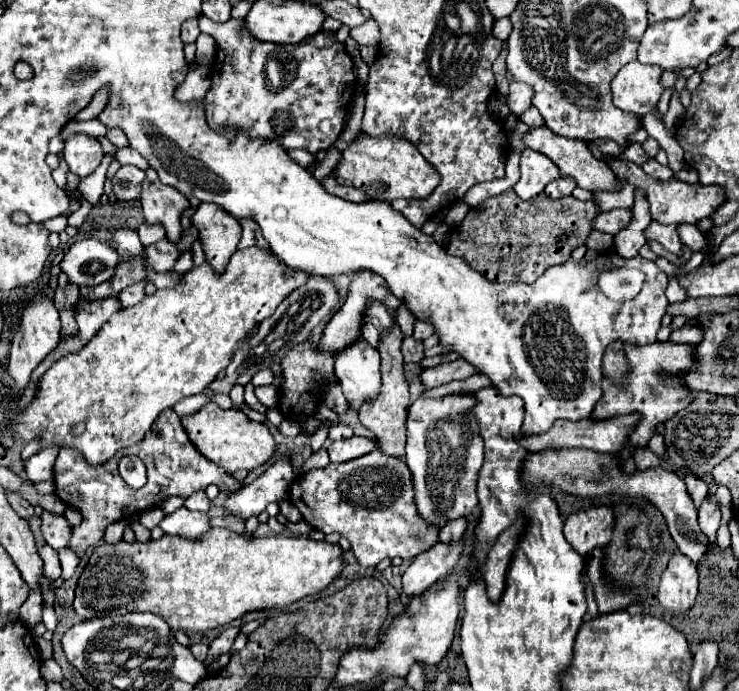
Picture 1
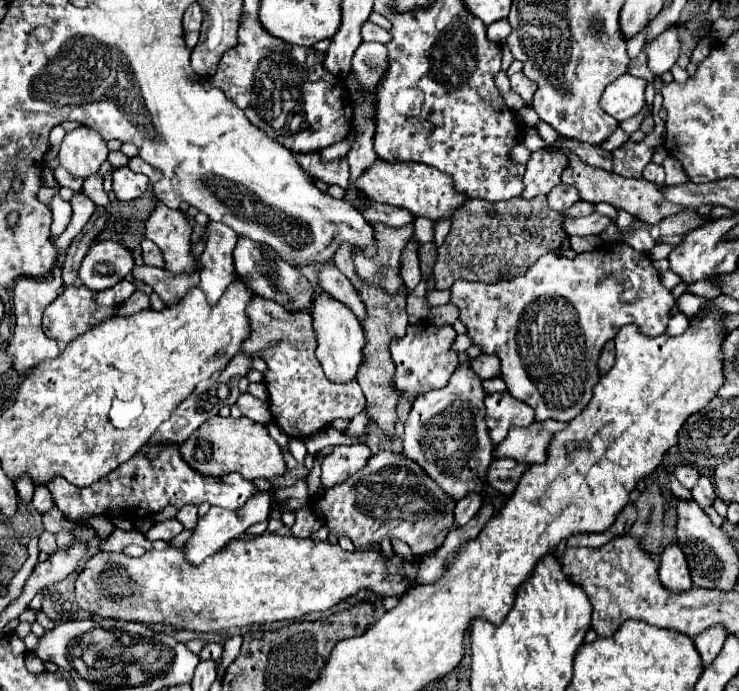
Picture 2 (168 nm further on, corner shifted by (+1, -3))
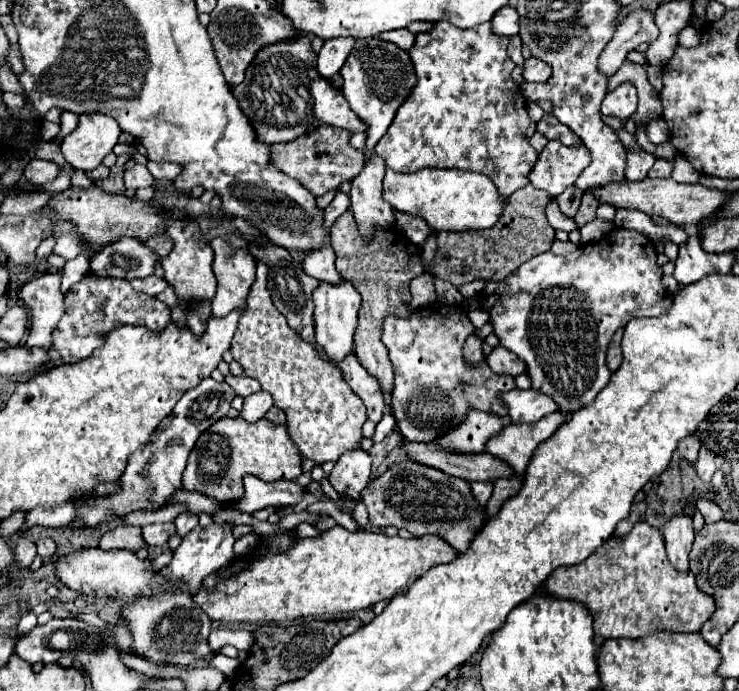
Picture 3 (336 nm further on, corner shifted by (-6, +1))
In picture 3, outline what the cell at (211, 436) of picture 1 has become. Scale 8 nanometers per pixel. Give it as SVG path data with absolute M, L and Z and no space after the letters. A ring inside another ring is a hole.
M241 416L221 418L199 436L191 450L183 472L183 488L187 492L203 492L205 496L229 504L243 498L243 476L251 474L263 482L295 480L303 472L301 464L303 456L299 448L295 448L285 425L273 424L269 420L249 424Z

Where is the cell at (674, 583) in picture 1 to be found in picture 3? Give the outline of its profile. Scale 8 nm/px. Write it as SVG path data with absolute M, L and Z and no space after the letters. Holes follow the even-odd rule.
M677 512L663 528L667 556L679 570L689 568L689 552L693 544L693 514Z

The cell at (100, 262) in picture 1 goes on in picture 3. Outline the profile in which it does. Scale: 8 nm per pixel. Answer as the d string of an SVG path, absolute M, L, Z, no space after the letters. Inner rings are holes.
M121 238L115 244L105 246L91 258L91 272L97 276L113 276L123 280L145 278L155 272L159 256L147 248L147 244L135 238Z

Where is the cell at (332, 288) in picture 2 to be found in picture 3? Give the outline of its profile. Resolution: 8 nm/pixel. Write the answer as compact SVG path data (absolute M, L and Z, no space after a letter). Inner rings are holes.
M329 244L307 252L301 266L303 266L303 272L307 272L307 276L311 276L311 278L317 278L317 280L329 282L329 284L341 282L341 276L335 270L335 252Z

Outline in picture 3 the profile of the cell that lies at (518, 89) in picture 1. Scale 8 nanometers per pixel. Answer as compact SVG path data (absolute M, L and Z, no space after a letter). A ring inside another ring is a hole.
M527 58L523 66L523 76L527 82L547 82L551 78L551 66L539 58Z

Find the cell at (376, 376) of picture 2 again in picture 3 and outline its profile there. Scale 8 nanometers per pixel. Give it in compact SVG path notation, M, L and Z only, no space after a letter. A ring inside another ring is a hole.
M351 210L343 212L335 220L329 234L331 246L337 254L337 272L345 280L349 280L363 298L359 308L359 326L355 332L355 356L369 370L369 374L373 374L381 382L381 388L385 392L391 392L393 368L387 354L387 346L381 342L383 318L389 314L397 314L403 318L411 314L411 310L407 308L407 302L411 300L409 282L425 272L421 248L407 240L407 236L401 230L395 230L395 226L391 230L377 232L377 236L373 236L371 240L363 240L363 236L359 236Z

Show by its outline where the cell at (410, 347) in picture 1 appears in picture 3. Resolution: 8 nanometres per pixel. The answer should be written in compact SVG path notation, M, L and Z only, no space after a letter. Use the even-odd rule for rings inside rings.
M433 302L429 308L415 310L407 318L387 316L383 324L381 340L389 348L395 370L389 412L403 440L433 442L435 436L441 436L447 428L463 424L463 416L467 416L469 410L491 412L501 418L507 416L507 406L499 400L499 394L513 390L515 378L503 378L491 372L485 360L477 366L465 364L463 342L475 326L463 306Z

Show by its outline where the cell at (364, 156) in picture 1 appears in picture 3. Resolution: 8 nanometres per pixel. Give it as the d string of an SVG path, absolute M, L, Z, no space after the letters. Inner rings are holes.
M387 168L383 180L383 198L393 206L393 210L421 216L435 232L467 232L491 228L497 224L499 212L505 204L505 198L499 196L495 184L487 176L439 168L423 168L413 174L399 174Z

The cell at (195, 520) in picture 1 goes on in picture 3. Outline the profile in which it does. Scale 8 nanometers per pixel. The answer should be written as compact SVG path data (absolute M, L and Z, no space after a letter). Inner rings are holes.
M167 522L167 524L151 524L151 526L143 526L141 528L141 536L143 536L143 542L147 546L163 546L167 542L167 538L171 534L175 534L175 524L173 522Z

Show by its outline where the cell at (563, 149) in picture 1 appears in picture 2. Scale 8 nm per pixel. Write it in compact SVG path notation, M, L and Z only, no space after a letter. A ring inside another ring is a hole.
M546 146L546 150L550 150L550 152L562 152L562 154L568 156L568 166L562 172L562 182L578 188L580 198L586 200L586 202L592 202L592 204L596 204L596 202L608 202L614 208L622 208L622 210L630 212L632 216L638 216L642 222L646 222L650 226L658 224L662 218L666 218L670 214L680 212L680 206L670 204L670 202L664 200L664 196L660 192L660 186L656 186L656 184L652 184L652 182L648 182L644 178L624 178L624 176L618 176L614 172L604 172L600 168L588 166L576 154L572 154L566 148Z

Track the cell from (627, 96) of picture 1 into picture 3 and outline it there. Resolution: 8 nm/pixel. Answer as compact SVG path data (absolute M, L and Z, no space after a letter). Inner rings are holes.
M631 82L617 86L603 98L601 104L601 114L617 116L621 120L627 120L631 114L635 114L635 110L637 110L637 90Z

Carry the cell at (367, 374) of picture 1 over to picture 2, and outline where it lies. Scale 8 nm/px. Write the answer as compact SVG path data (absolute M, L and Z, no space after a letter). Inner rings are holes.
M328 294L318 296L318 300L314 302L312 316L314 316L316 338L318 338L316 356L324 368L324 374L338 384L346 384L348 380L354 380L360 370L360 362L364 362L366 336L364 336L362 324L356 320L356 316L350 312L346 304L340 304Z

